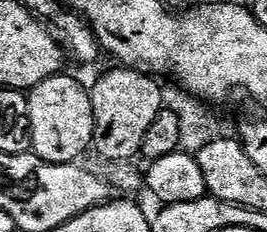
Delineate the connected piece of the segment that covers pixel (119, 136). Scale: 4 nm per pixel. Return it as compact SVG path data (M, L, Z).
M125 65L115 66L115 71L106 71L94 87L89 88L94 114L93 150L106 159L107 164L125 164L133 155L137 156L144 145L144 137L164 109L162 87L155 76Z

